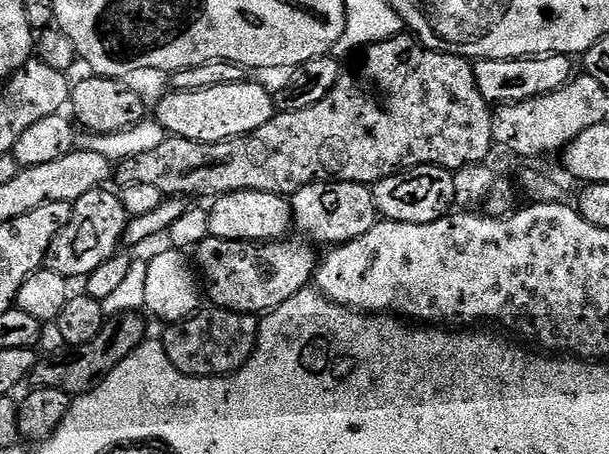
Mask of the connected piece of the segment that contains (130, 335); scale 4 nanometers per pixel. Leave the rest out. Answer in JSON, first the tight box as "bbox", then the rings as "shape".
{"bbox":[29,312,148,399],"shape":[[[142,312],[121,313],[104,320],[101,335],[88,345],[68,348],[67,353],[55,353],[52,357],[40,356],[29,378],[36,389],[65,391],[74,399],[95,389],[105,380],[125,358],[144,341],[148,340],[147,325],[143,322]]]}

